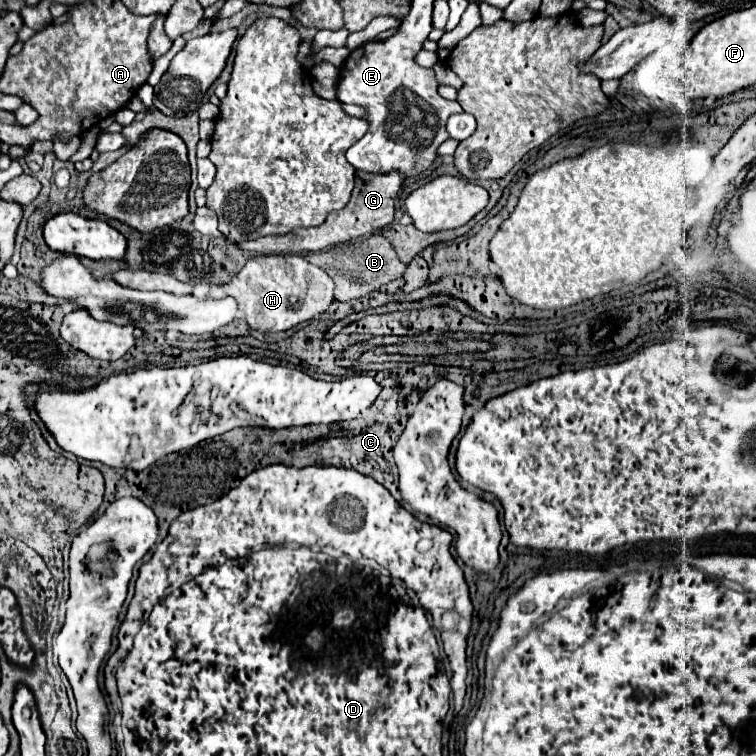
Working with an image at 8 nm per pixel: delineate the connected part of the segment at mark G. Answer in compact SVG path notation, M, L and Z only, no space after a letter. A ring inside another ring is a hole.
M357 172L355 174L355 188L351 192L351 200L347 202L345 208L331 212L321 226L317 226L317 228L297 228L291 234L247 240L247 242L239 242L237 246L241 250L251 250L251 252L259 252L259 254L289 254L289 252L291 254L303 254L303 252L321 252L321 250L327 250L335 244L343 244L343 242L349 242L353 238L367 236L367 234L381 230L381 228L385 228L393 222L395 196L397 196L401 184L403 184L403 178L399 176L399 172L389 172L389 174L381 174L381 176L369 174L369 172Z

